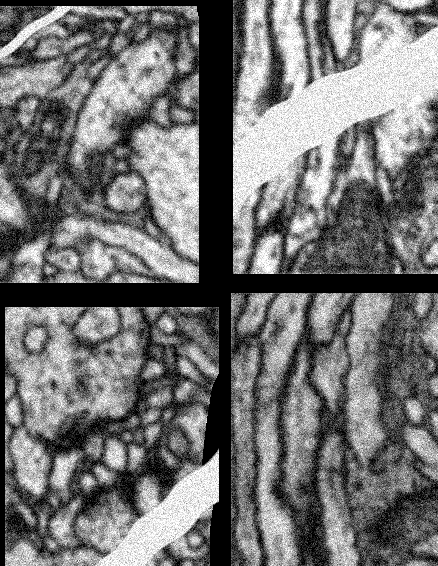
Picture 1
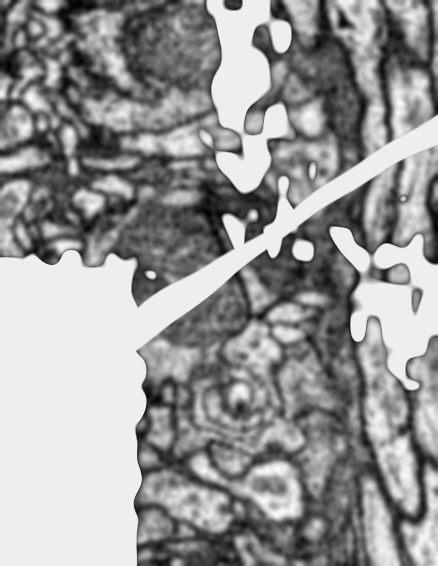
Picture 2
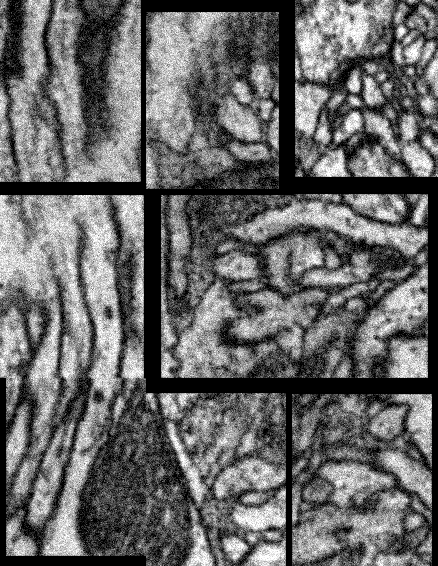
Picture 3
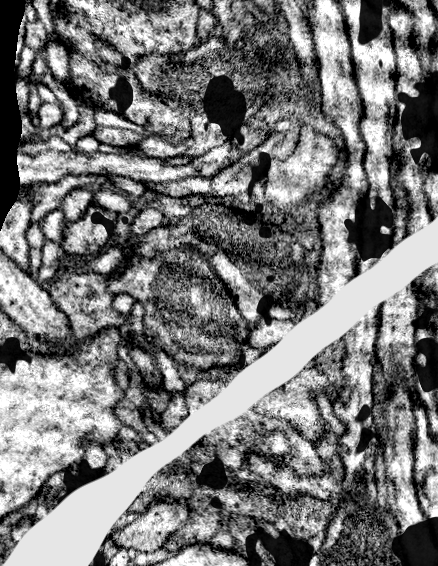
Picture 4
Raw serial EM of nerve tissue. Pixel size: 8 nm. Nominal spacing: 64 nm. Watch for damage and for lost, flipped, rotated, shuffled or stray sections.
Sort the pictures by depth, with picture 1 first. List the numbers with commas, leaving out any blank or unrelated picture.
1, 3, 4, 2

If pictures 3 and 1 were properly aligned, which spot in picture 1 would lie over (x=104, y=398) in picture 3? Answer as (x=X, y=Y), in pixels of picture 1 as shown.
(x=316, y=195)

